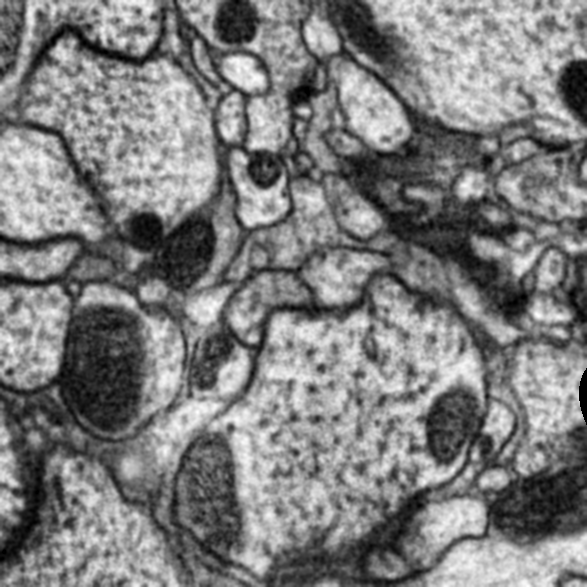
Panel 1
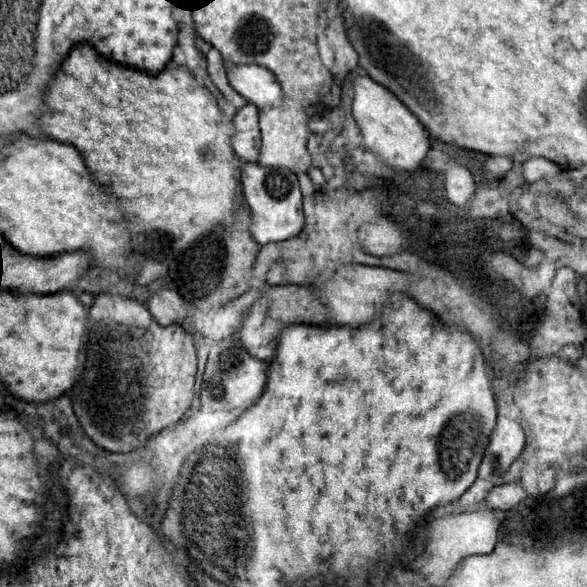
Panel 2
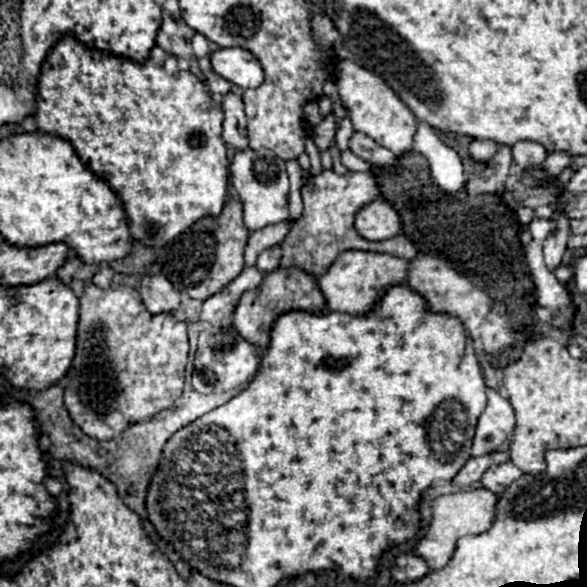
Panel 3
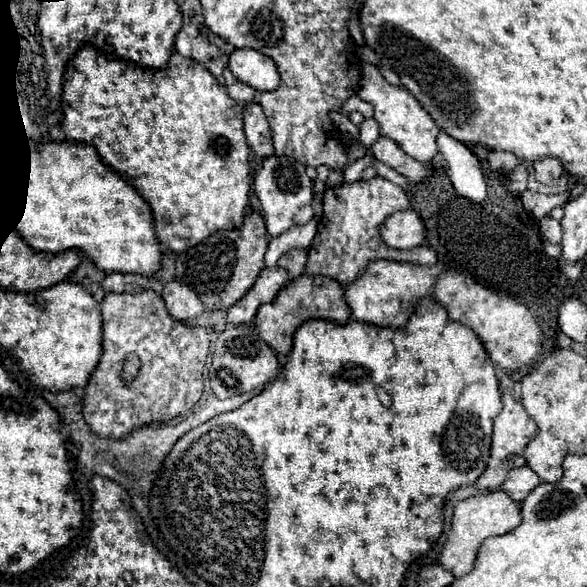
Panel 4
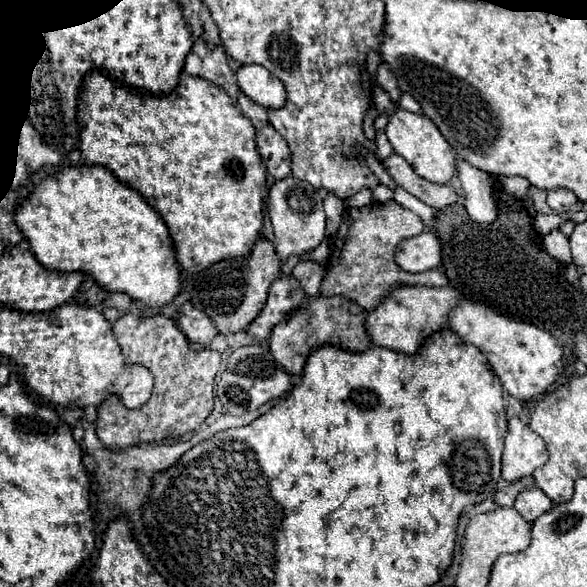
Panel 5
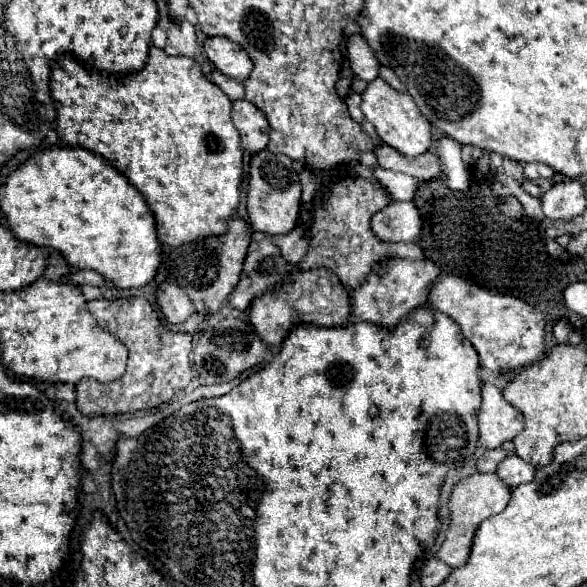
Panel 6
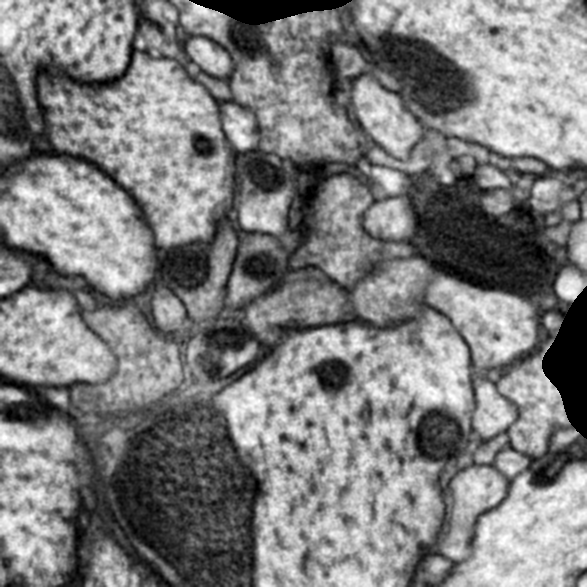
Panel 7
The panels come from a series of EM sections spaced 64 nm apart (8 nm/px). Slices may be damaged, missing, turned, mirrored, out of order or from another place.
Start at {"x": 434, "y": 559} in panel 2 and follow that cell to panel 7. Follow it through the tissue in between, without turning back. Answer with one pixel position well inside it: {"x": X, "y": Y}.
{"x": 480, "y": 487}

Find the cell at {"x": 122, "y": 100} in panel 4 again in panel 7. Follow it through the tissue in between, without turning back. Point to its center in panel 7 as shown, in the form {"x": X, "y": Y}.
{"x": 159, "y": 132}

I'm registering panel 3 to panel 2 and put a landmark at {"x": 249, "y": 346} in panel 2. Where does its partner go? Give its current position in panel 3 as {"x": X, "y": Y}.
{"x": 238, "y": 332}

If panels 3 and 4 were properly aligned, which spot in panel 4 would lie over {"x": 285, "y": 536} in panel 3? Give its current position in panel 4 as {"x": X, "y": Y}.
{"x": 300, "y": 543}

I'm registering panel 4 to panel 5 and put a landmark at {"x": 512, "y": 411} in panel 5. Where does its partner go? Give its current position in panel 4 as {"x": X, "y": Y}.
{"x": 504, "y": 389}

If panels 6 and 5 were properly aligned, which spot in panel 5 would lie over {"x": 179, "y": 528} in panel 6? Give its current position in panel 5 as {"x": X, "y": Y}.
{"x": 201, "y": 554}

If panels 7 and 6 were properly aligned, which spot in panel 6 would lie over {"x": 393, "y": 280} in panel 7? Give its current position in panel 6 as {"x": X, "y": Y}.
{"x": 404, "y": 284}

